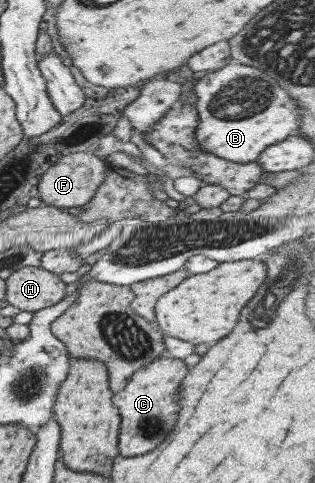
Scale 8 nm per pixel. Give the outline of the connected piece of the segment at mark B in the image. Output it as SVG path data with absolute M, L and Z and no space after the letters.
M232 61L193 84L193 108L197 112L197 127L193 139L201 152L235 164L253 162L271 144L295 134L299 127L299 112L285 90L260 69Z

